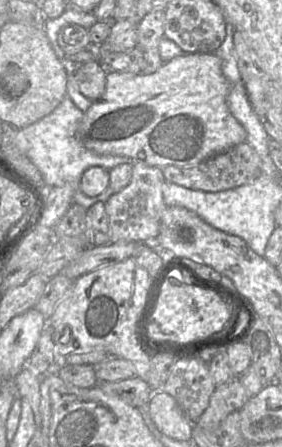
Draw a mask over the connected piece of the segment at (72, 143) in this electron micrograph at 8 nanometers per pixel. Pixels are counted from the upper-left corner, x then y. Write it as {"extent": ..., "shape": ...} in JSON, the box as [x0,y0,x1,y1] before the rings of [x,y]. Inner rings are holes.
{"extent":[16,96,134,210],"shape":[[[66,96],[51,114],[25,128],[17,129],[16,144],[39,169],[47,185],[51,187],[72,185],[74,187],[74,202],[87,210],[97,202],[107,202],[115,193],[112,193],[108,186],[99,196],[86,196],[80,189],[83,173],[91,167],[103,167],[110,170],[123,163],[133,165],[134,160],[123,156],[98,154],[86,148],[79,139],[79,125],[84,114]]]}

